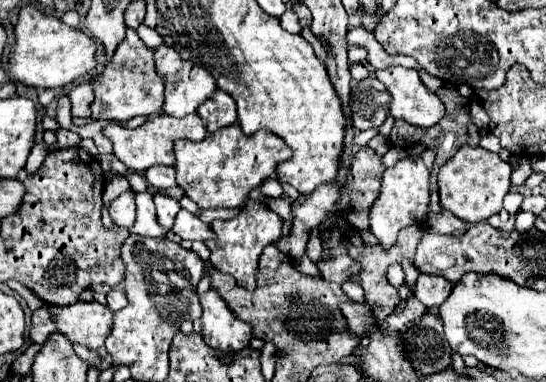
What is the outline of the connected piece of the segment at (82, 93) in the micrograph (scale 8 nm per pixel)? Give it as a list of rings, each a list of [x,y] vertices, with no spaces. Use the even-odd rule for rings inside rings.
[[[83,82],[77,88],[73,88],[69,92],[69,98],[71,98],[71,114],[73,116],[81,116],[81,118],[91,116],[91,110],[89,110],[89,104],[93,100],[91,82]]]

